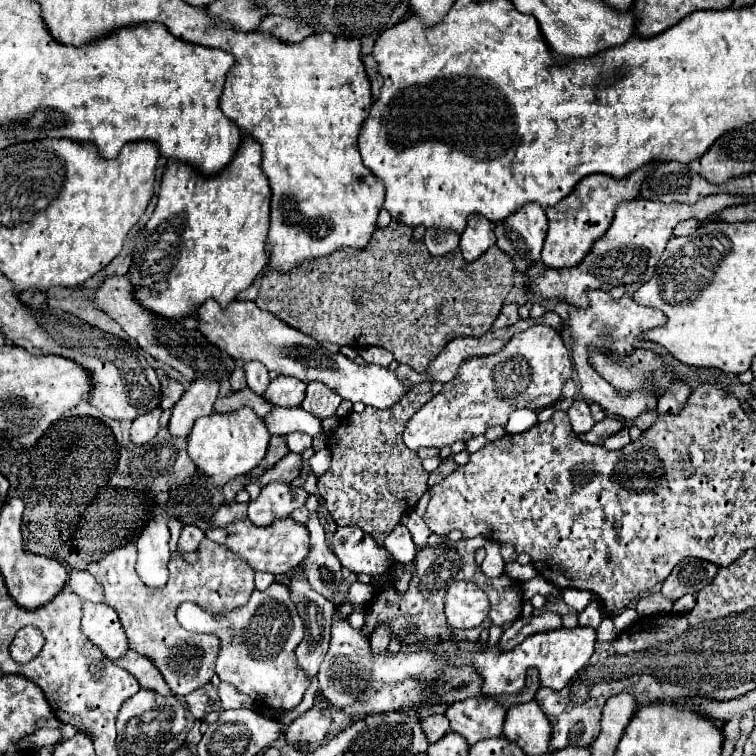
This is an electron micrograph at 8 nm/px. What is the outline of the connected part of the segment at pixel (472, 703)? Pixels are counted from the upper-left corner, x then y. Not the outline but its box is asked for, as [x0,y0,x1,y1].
[446,700,506,746]

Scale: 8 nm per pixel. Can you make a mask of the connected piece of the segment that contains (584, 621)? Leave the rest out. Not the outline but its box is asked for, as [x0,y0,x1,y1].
[578,600,606,628]

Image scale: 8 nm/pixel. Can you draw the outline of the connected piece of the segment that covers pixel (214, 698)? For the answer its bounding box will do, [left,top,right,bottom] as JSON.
[186,684,220,720]

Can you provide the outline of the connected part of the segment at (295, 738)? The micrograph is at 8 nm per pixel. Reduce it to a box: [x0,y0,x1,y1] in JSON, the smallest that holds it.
[286,692,332,742]

